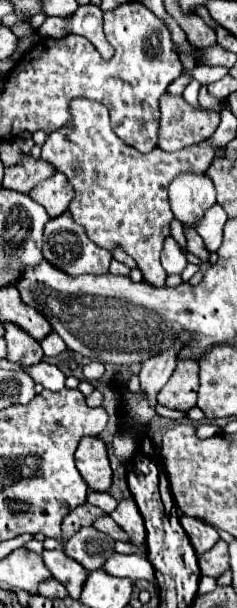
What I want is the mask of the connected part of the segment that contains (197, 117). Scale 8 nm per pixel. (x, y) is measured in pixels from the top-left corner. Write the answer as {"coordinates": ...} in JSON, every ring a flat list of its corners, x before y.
{"coordinates":[[165,93,159,99,159,111,161,121,157,147,163,151,177,151,209,139,221,121,217,111,205,111,203,107,189,105,171,93]]}

